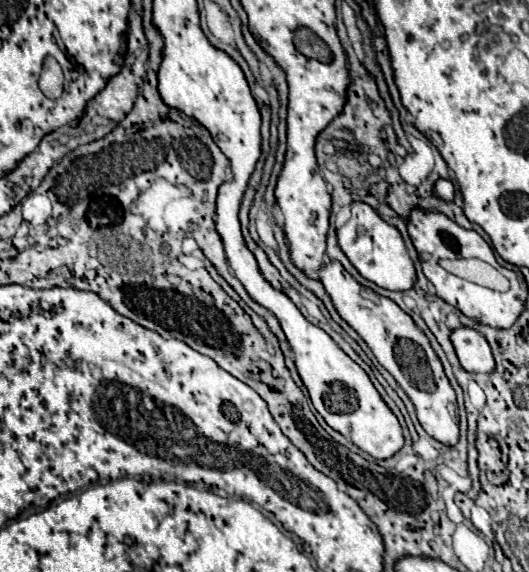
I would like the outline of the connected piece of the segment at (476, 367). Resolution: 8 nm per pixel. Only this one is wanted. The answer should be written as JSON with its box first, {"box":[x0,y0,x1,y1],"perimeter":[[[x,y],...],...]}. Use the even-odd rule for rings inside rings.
{"box":[450,326,494,374],"perimeter":[[[460,326],[452,330],[450,340],[464,370],[472,374],[494,370],[494,358],[486,336],[468,326]]]}

